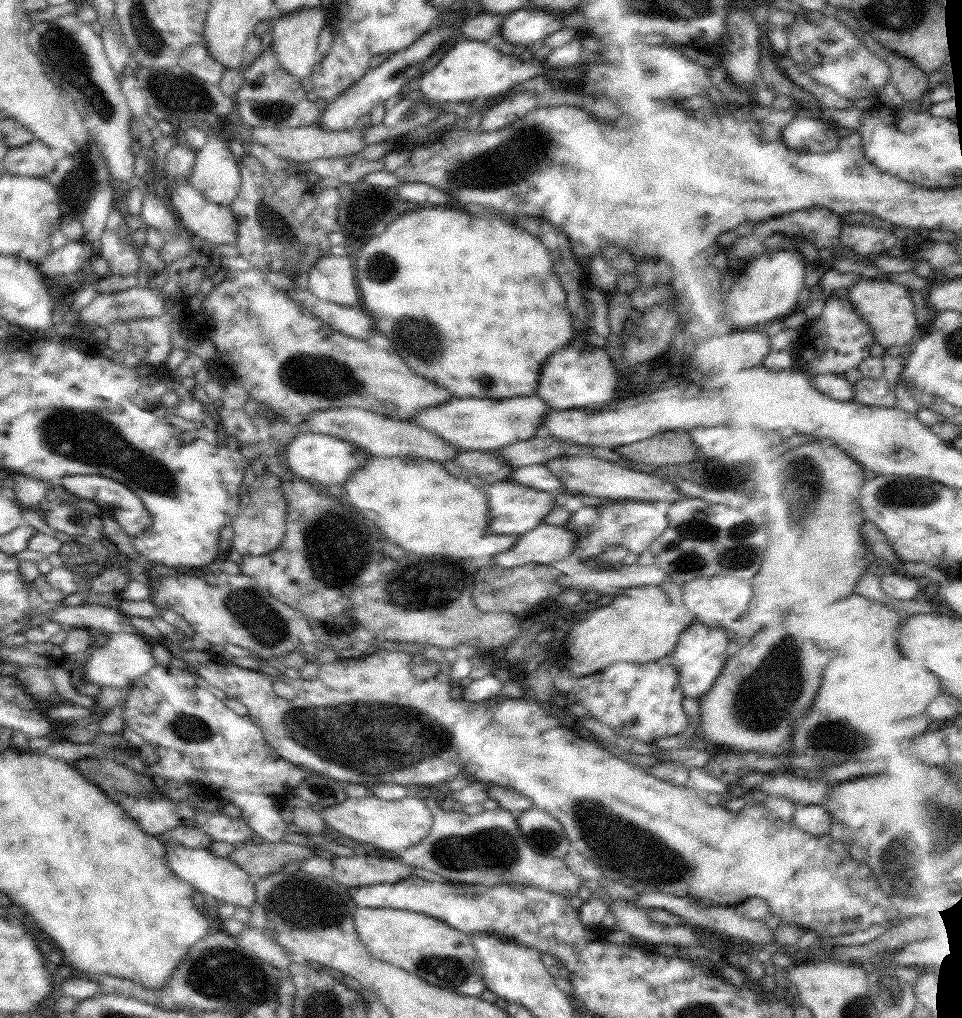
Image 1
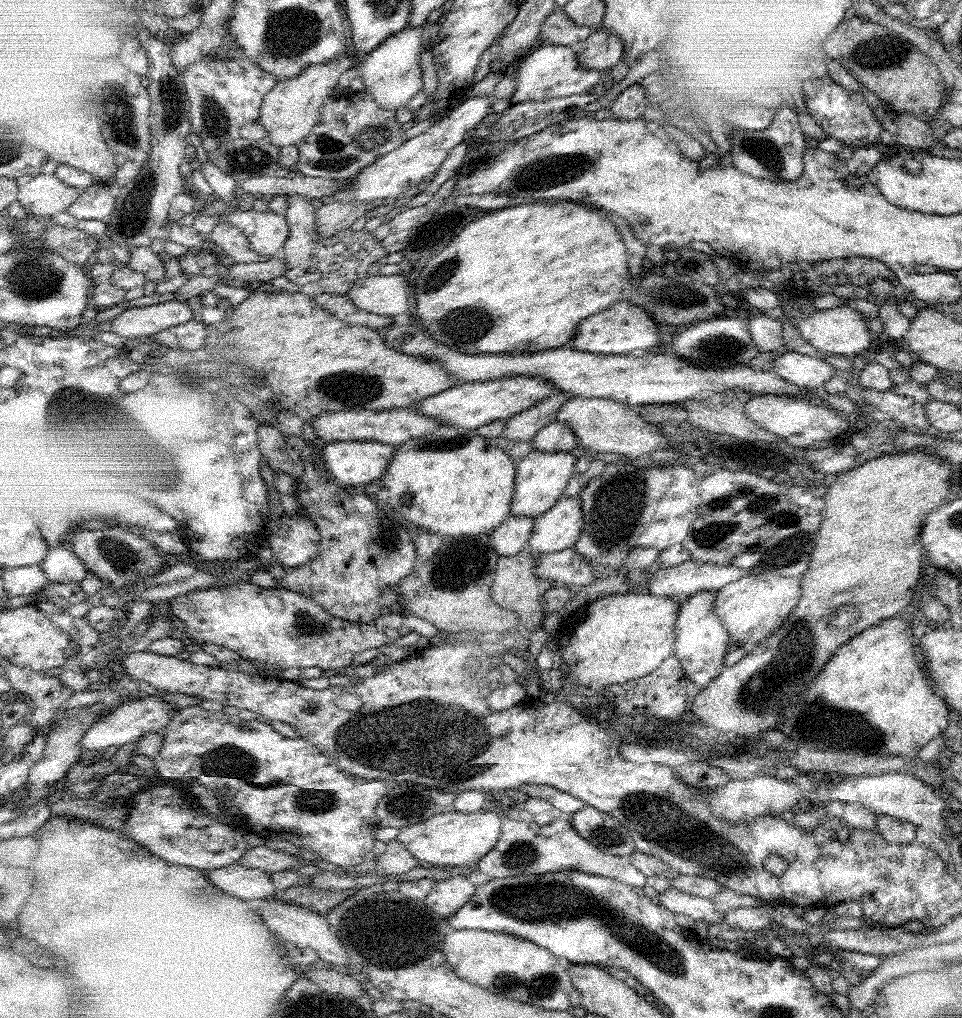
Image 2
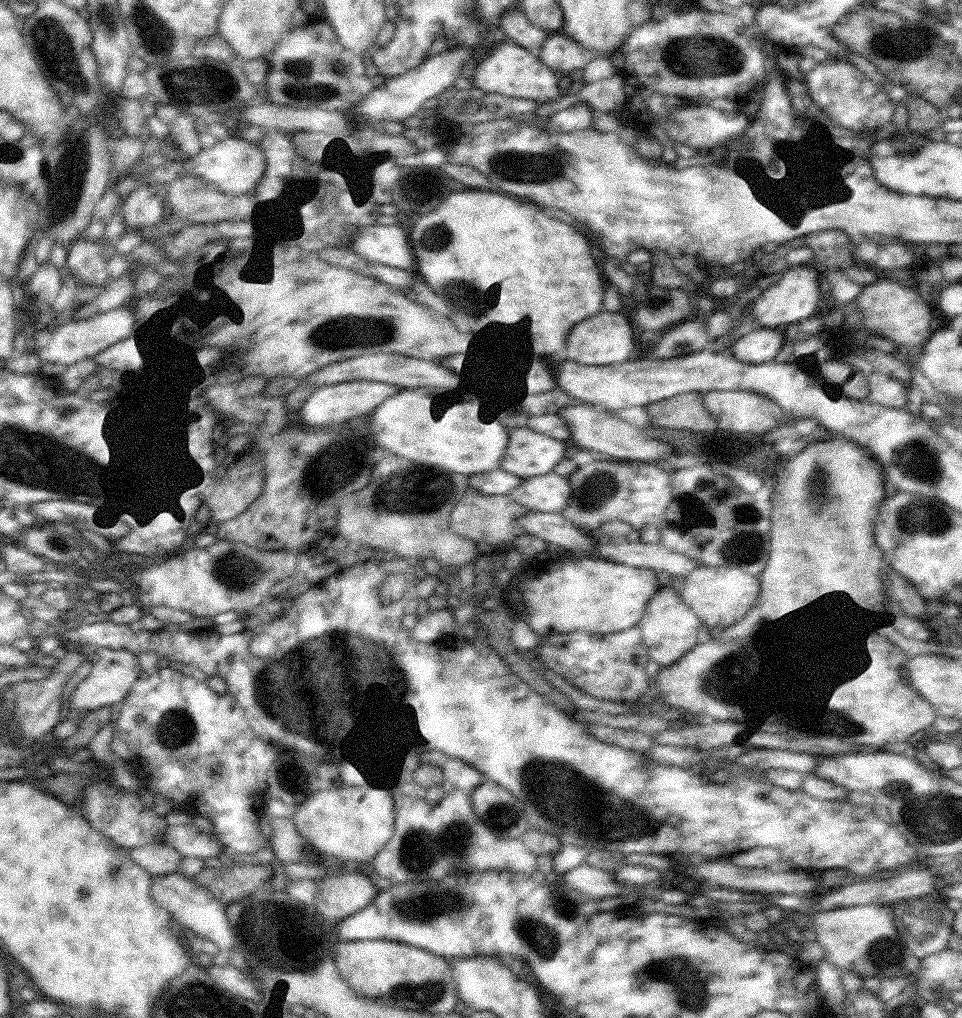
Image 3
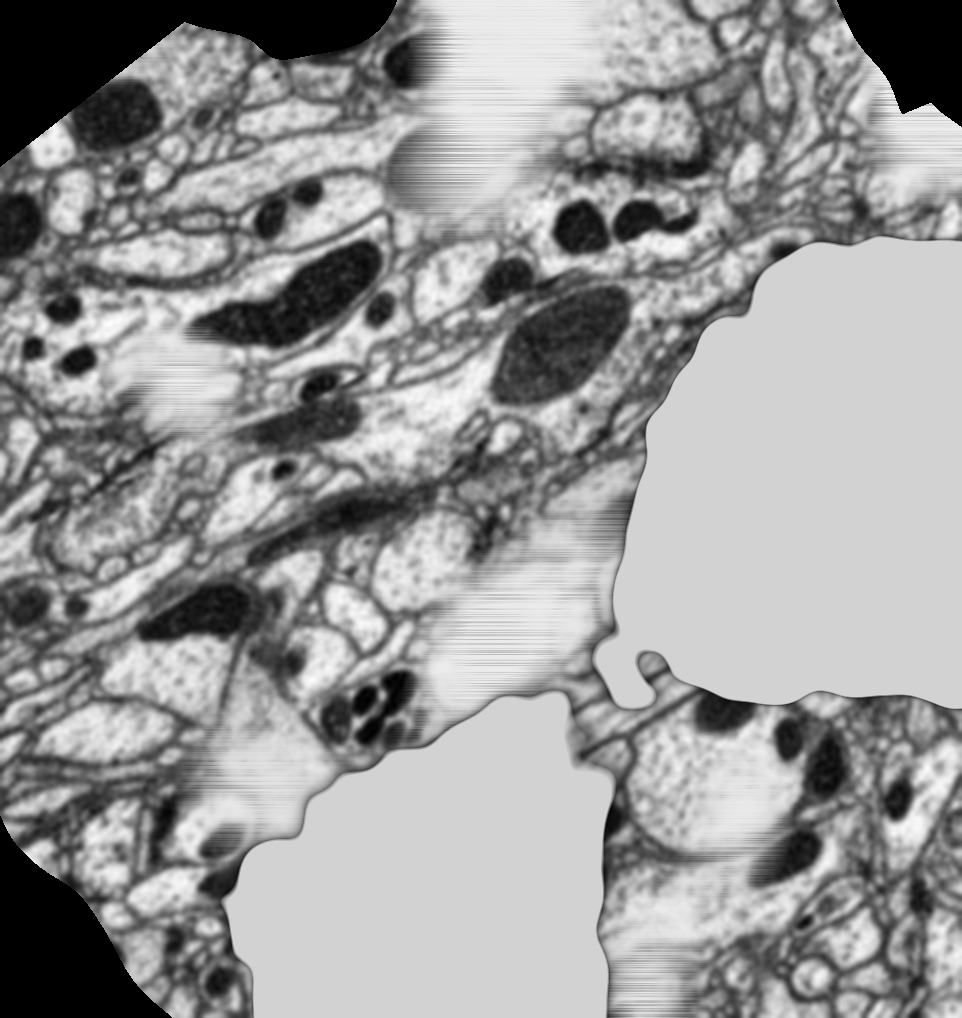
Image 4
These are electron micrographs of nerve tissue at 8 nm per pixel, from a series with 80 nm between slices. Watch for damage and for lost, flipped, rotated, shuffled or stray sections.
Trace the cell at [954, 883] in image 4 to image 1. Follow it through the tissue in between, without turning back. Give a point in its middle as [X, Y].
[295, 42]

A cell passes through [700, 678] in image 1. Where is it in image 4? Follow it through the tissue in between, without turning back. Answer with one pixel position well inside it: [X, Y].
[353, 611]

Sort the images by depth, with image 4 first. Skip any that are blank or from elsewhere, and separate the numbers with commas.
4, 2, 3, 1

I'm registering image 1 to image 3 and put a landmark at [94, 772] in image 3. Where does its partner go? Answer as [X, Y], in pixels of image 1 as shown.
[104, 753]

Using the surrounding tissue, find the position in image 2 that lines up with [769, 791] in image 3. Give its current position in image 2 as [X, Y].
[845, 830]

